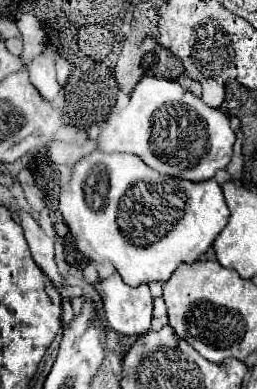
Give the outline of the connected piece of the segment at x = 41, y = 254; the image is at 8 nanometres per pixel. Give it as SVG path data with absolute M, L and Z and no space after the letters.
M21 213L21 226L25 229L25 239L27 239L27 245L31 249L31 255L33 255L33 261L39 265L39 269L53 281L53 283L61 283L61 275L57 271L57 265L55 265L55 249L53 249L53 239L49 239L41 227L37 225L37 221L29 215L25 219L31 219L31 221L23 221L23 213Z

